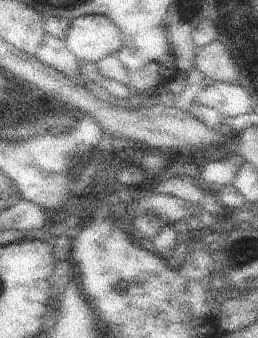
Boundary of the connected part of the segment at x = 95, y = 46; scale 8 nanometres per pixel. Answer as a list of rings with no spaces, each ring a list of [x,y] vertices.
[[[79,16],[71,23],[71,30],[66,38],[67,48],[80,61],[98,63],[102,58],[116,55],[123,46],[121,30],[107,16]]]

